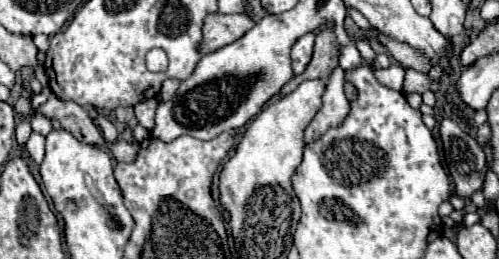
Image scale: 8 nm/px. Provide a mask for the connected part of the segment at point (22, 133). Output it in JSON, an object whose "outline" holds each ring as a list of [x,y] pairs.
{"outline":[[[18,119],[18,125],[16,125],[16,141],[20,147],[26,145],[28,137],[32,133],[32,127],[30,127],[30,121],[28,119]]]}

